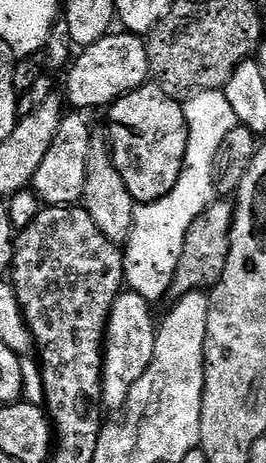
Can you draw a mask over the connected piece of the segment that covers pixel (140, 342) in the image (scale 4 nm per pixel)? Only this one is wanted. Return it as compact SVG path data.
M131 291L119 293L117 299L114 300L114 306L110 312L110 322L106 324L106 344L103 346L101 404L105 410L121 412L125 408L132 386L140 379L140 375L144 375L144 371L148 371L148 367L152 363L156 351L158 325L156 324L156 317L154 321L154 313L150 309L153 308L148 307L147 302L140 295Z

